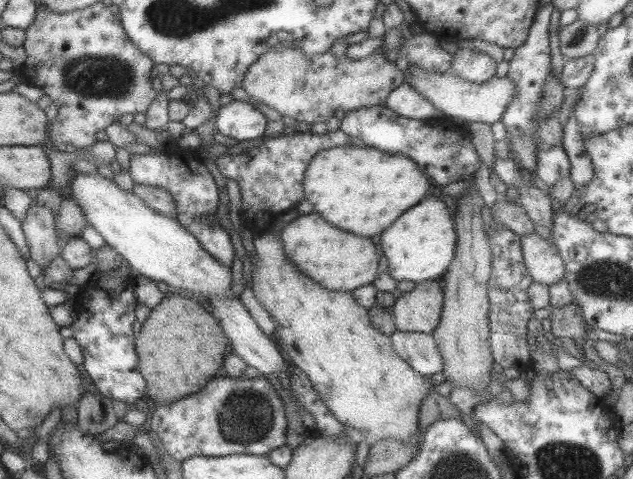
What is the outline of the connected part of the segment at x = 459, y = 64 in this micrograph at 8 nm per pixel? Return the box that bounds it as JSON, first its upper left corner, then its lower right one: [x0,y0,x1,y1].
[450,48,496,83]

